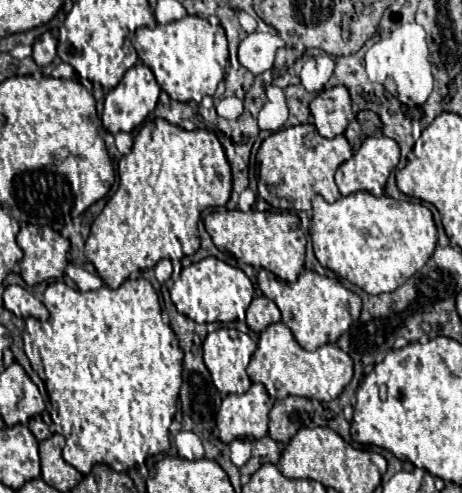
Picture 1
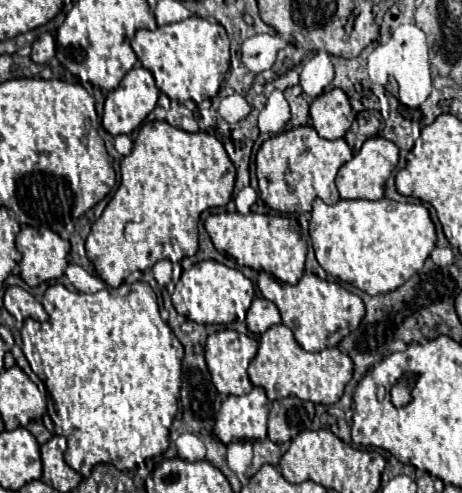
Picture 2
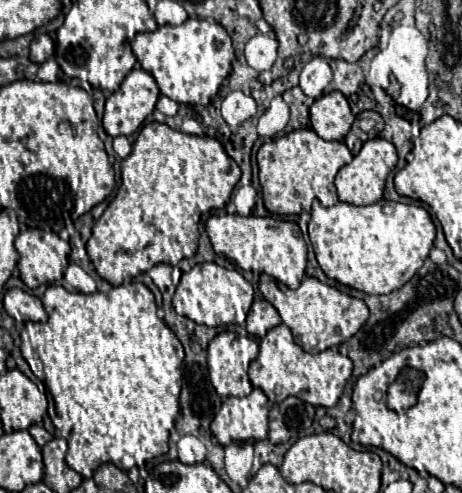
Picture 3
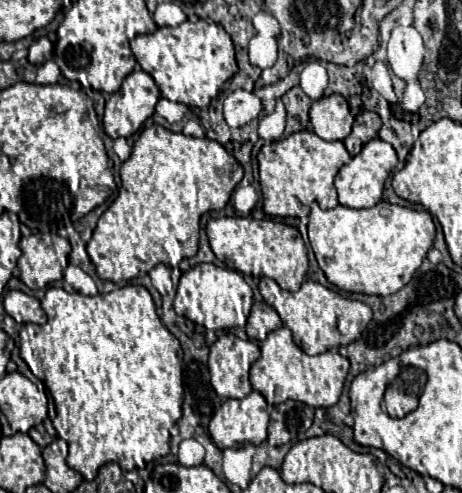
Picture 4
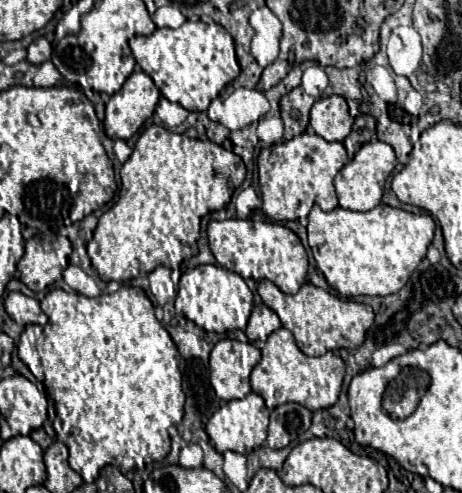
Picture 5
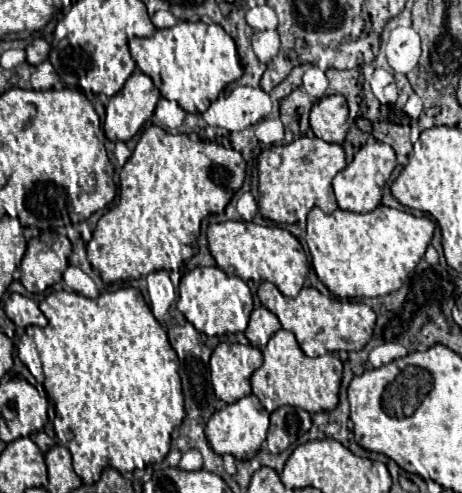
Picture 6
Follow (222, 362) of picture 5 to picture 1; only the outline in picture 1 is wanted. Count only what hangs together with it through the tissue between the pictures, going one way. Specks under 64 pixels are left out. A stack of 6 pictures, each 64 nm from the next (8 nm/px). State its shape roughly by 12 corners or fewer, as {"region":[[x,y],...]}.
{"region":[[234,328],[206,336],[204,364],[222,394],[242,394],[256,342]]}

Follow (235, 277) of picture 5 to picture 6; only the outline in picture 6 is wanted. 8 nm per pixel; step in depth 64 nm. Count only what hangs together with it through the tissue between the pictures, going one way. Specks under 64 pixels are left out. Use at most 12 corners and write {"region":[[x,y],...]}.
{"region":[[218,266],[182,276],[178,310],[206,336],[244,332],[252,292]]}

